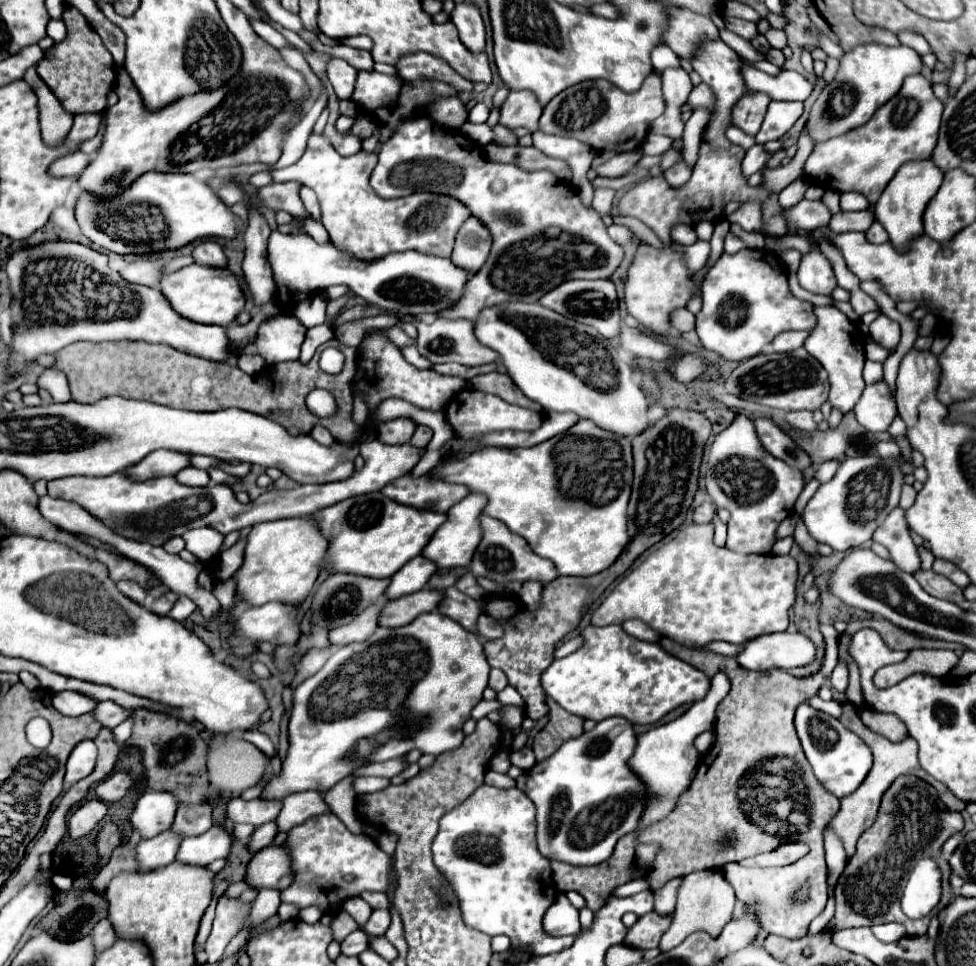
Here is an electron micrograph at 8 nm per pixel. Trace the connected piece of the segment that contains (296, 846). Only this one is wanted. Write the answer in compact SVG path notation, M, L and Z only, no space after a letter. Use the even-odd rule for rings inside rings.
M331 812L313 816L303 824L289 830L283 846L287 846L293 868L293 884L281 892L281 902L293 904L299 910L317 906L321 912L329 912L333 916L331 930L333 940L343 942L353 930L357 930L357 922L345 912L343 904L349 898L361 896L361 892L387 892L389 890L389 874L393 872L391 856L385 854L375 840L361 834L351 834L345 824ZM353 874L353 882L345 882L343 876Z

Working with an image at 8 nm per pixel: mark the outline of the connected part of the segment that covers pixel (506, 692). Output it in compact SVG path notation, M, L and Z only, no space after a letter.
M505 686L501 692L497 692L497 700L501 704L513 704L513 706L523 706L521 694L513 686Z

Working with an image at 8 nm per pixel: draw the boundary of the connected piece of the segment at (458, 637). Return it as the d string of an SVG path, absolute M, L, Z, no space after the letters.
M425 612L425 614L419 614L411 624L407 626L401 626L401 628L377 628L365 642L359 642L359 644L347 644L343 648L337 648L331 658L327 660L327 664L311 678L307 678L305 682L301 682L295 690L293 690L293 712L291 712L291 720L289 720L289 748L287 748L287 754L281 762L281 772L279 776L273 776L267 786L263 788L261 792L261 800L285 800L287 796L291 794L297 794L297 792L307 792L307 790L313 790L313 792L319 792L319 794L325 794L331 786L335 786L339 780L343 780L345 776L353 774L361 762L353 762L349 760L349 754L355 752L355 746L359 740L369 740L373 742L373 752L369 756L371 762L387 762L387 760L393 760L393 758L401 758L405 756L407 752L411 750L419 750L421 754L431 754L431 756L437 756L441 752L447 752L447 750L455 750L461 742L463 742L463 724L471 718L471 710L473 706L481 700L483 696L483 690L487 688L487 680L489 680L489 662L485 658L485 652L483 652L483 644L479 640L479 636L475 636L473 632L465 630L461 624L455 624L453 620L449 620L447 616L439 614L439 612Z

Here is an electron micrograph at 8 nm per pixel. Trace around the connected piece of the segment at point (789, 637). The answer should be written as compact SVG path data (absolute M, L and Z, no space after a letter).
M779 632L771 636L759 636L745 644L745 650L737 656L739 664L749 670L767 670L767 668L799 668L815 660L815 644L795 632Z

